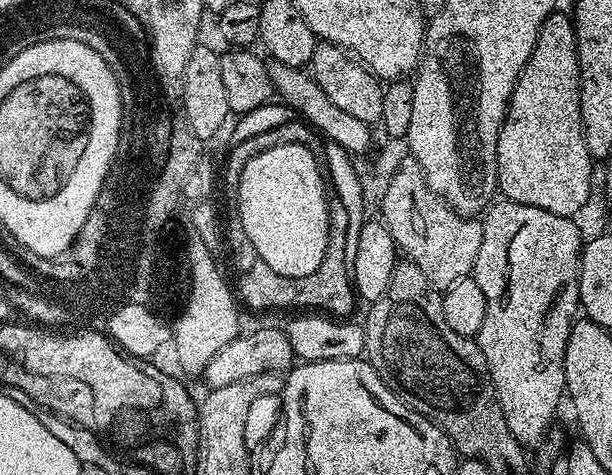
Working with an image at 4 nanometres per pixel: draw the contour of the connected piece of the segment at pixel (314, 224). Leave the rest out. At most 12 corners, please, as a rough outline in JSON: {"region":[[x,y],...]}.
{"region":[[309,147],[237,176],[237,222],[284,277],[316,273],[329,219]]}

